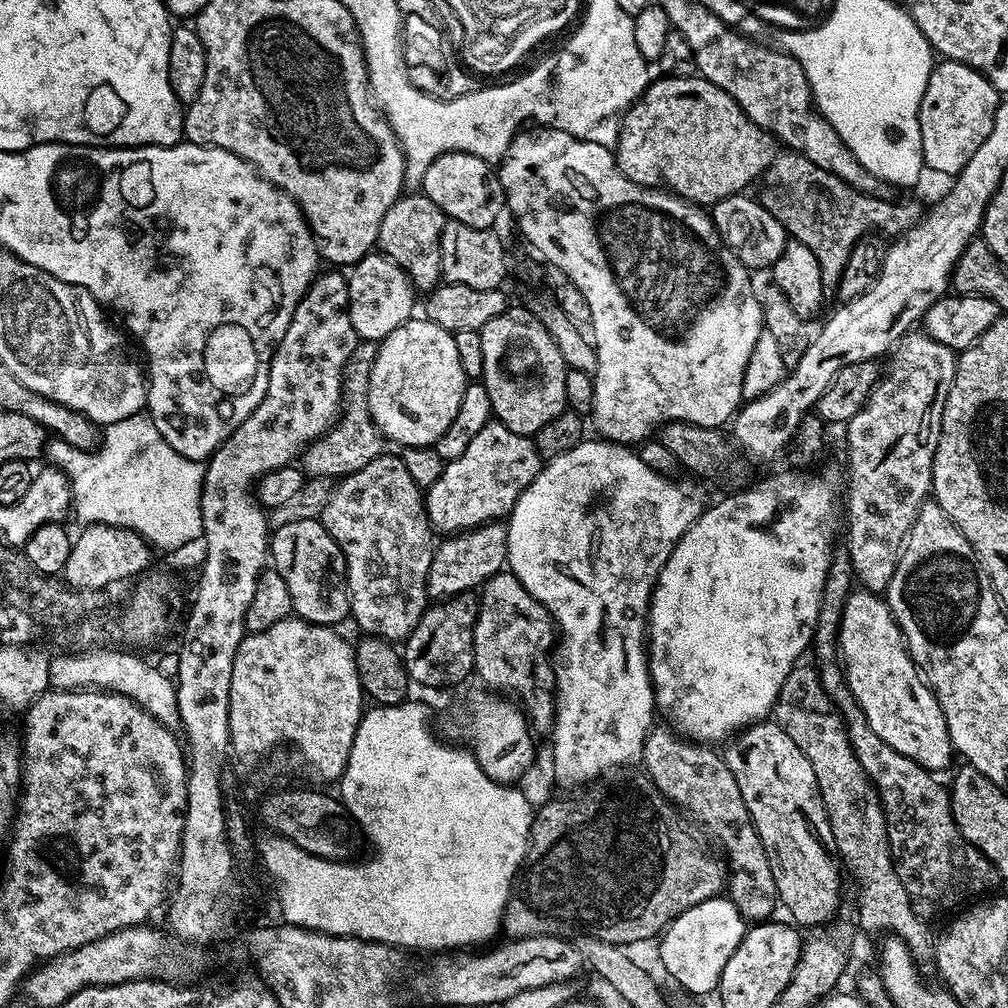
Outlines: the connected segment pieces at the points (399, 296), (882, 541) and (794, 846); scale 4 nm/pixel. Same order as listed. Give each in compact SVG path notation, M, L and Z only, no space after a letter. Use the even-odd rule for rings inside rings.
M380 252L368 253L351 267L347 275L348 313L357 337L364 342L379 342L413 317L416 291L404 271Z
M909 330L900 337L895 345L894 353L896 357L892 360L892 369L887 369L886 375L881 379L880 383L872 389L872 393L868 395L868 401L858 410L858 414L854 414L854 418L848 421L846 431L848 431L848 545L846 551L848 560L852 563L853 577L858 581L861 589L875 592L877 594L887 593L890 586L890 578L894 578L894 570L900 561L900 554L904 547L904 541L912 528L912 523L916 521L916 515L920 509L920 505L929 499L932 491L932 467L934 466L934 454L938 446L938 438L940 437L940 427L942 426L942 410L946 398L950 394L950 386L954 382L954 374L956 373L957 353L953 349L942 346L942 342L934 342L934 338L930 338L928 333L923 330Z
M774 722L749 724L739 734L731 737L726 747L728 749L723 749L722 752L724 761L726 766L730 766L730 774L734 774L738 782L738 790L742 790L742 802L746 802L746 810L768 852L779 903L793 916L791 919L797 925L805 924L808 928L813 927L812 929L827 925L831 921L828 919L835 914L836 907L840 904L842 864L838 859L834 834L830 830L818 782L814 778L810 762L806 762L806 754L802 754L802 750L798 750L798 746L790 742L790 734L786 734L786 730L782 730Z

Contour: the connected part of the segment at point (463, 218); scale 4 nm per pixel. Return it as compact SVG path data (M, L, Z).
M447 152L430 162L430 170L424 175L422 194L430 198L447 219L475 228L492 228L500 211L503 213L506 208L497 169L482 158L465 152Z

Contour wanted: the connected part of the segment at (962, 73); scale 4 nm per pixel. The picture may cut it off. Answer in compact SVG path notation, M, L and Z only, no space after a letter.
M941 59L933 67L930 78L924 81L922 102L918 106L918 143L922 146L925 169L929 173L941 172L942 175L948 176L947 178L959 176L966 162L974 158L978 146L986 142L986 137L994 126L994 118L1001 99L1001 93L996 92L994 86L990 86L990 82L978 70L957 60Z

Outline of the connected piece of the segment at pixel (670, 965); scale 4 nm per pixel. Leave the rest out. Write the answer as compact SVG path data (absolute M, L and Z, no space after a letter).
M720 894L711 896L681 912L664 929L658 940L660 964L668 971L670 979L677 980L685 988L685 993L704 998L707 992L715 993L719 989L722 970L726 970L730 954L734 954L744 940L745 931L746 921L734 902Z

